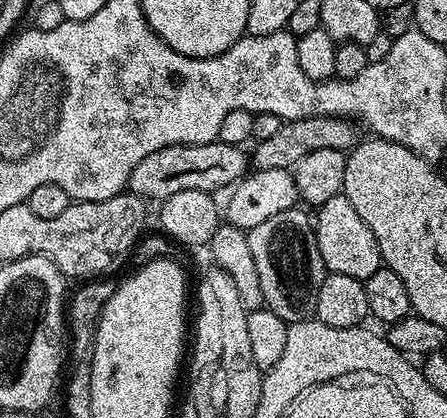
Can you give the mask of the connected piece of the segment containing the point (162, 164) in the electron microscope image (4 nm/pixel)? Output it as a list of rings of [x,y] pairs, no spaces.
[[[216,140],[190,146],[175,144],[159,148],[159,152],[151,152],[151,156],[143,156],[143,160],[135,164],[135,172],[131,172],[127,190],[136,198],[146,200],[164,200],[175,196],[175,192],[188,190],[224,191],[240,182],[250,166],[250,155],[240,146],[223,144]]]

